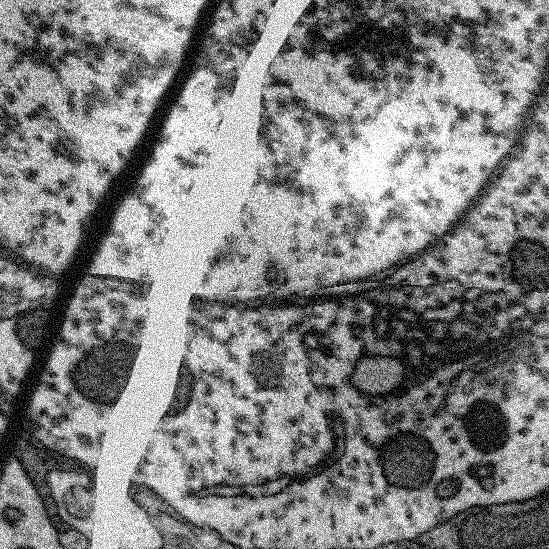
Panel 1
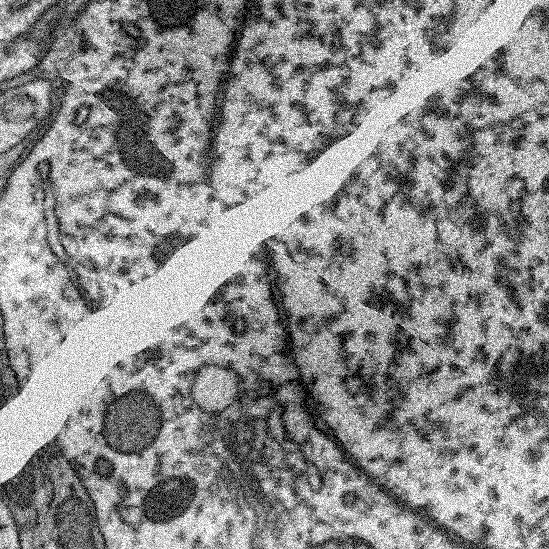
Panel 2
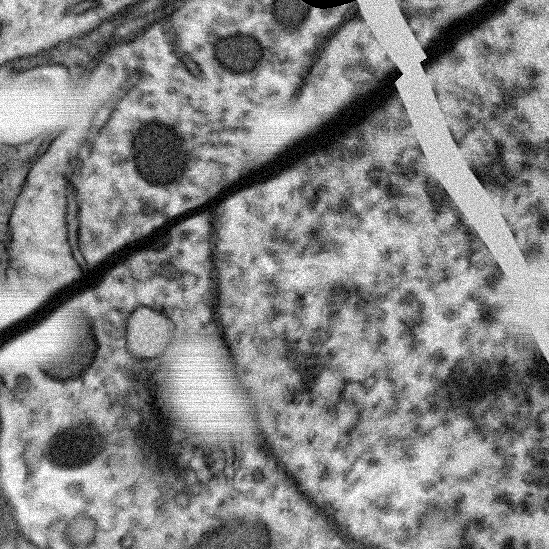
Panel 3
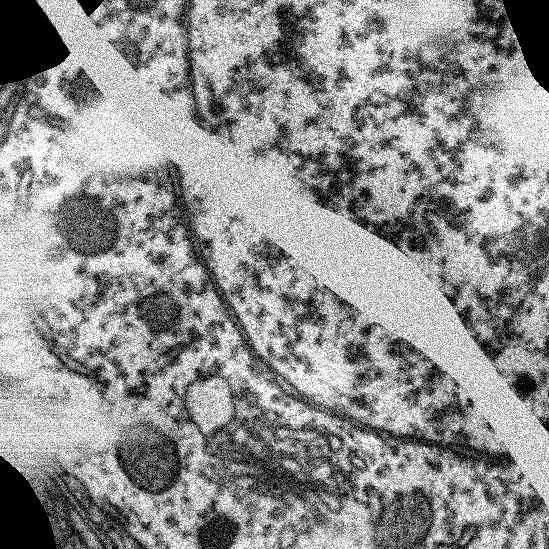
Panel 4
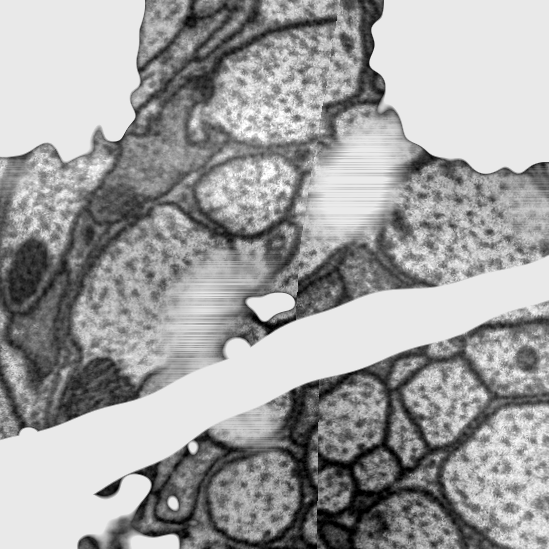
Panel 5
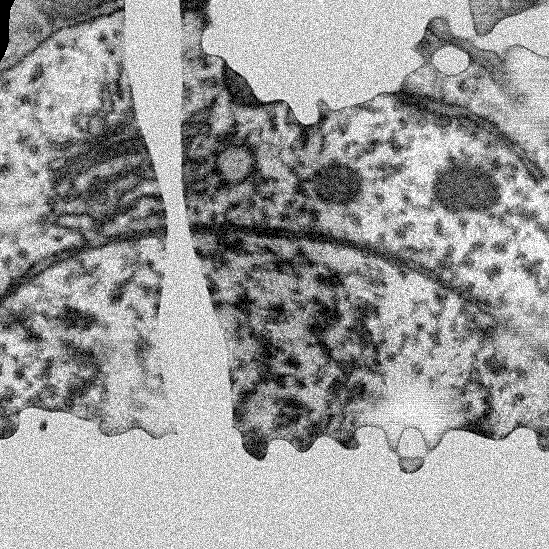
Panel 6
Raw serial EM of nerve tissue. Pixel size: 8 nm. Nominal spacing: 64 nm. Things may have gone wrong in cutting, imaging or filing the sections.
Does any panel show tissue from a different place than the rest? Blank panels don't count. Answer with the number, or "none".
5

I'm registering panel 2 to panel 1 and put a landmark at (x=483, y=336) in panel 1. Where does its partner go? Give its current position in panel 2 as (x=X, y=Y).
(x=262, y=471)

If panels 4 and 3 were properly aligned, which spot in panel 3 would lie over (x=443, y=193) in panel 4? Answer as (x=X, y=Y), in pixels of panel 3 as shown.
(x=411, y=290)

